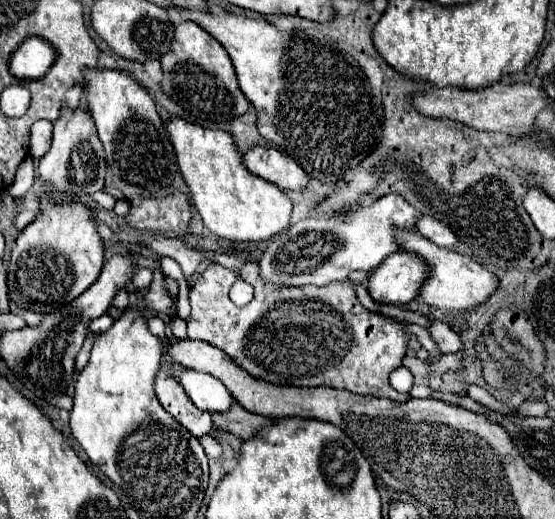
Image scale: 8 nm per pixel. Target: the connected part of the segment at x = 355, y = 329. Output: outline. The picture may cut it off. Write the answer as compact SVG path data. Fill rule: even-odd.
M211 263L209 269L191 287L189 301L193 307L191 319L187 321L189 339L205 341L221 351L227 351L227 355L239 367L243 367L245 371L249 371L249 375L257 379L265 379L275 385L293 385L293 387L333 387L333 389L351 391L355 395L385 397L401 403L409 399L409 395L395 391L389 383L389 373L397 369L401 365L401 359L405 357L409 345L409 333L405 331L405 325L401 325L399 321L385 319L379 313L365 309L357 299L353 283L333 281L323 287L315 287L315 285L287 287L287 285L275 285L261 279L261 271L257 263L243 265L239 275L225 269L223 265ZM237 277L245 279L255 289L255 297L245 307L237 307L229 299L229 289ZM293 303L295 305L315 303L317 307L293 307Z

